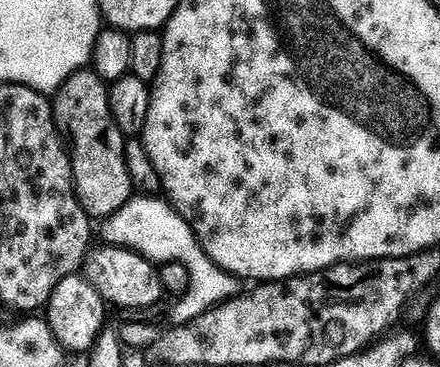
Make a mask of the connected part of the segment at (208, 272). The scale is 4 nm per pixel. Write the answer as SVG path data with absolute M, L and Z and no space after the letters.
M136 196L102 225L103 240L113 247L126 247L156 264L177 263L189 270L191 281L190 300L178 302L174 308L173 323L177 326L191 325L195 320L239 295L240 282L237 277L223 271L208 258L194 231L169 203L158 198Z

